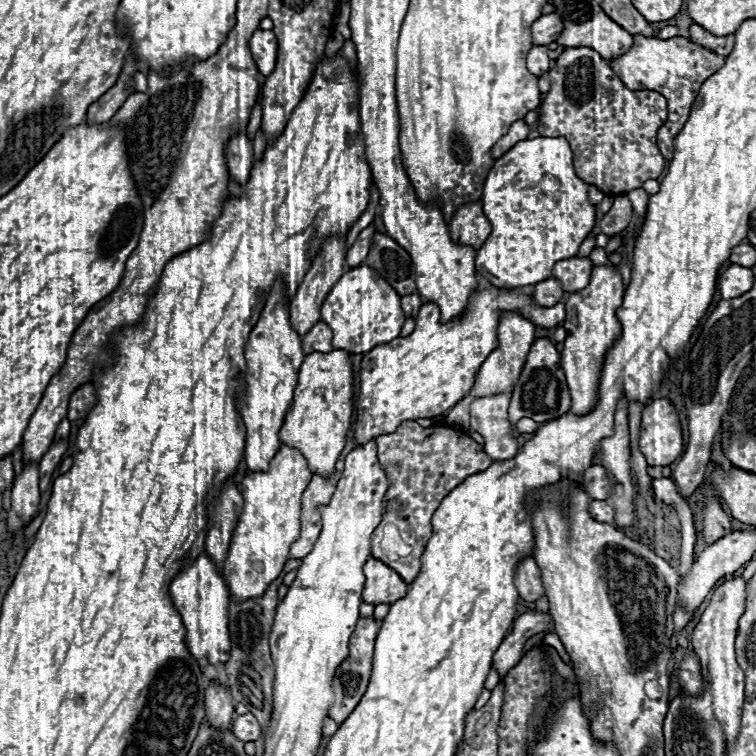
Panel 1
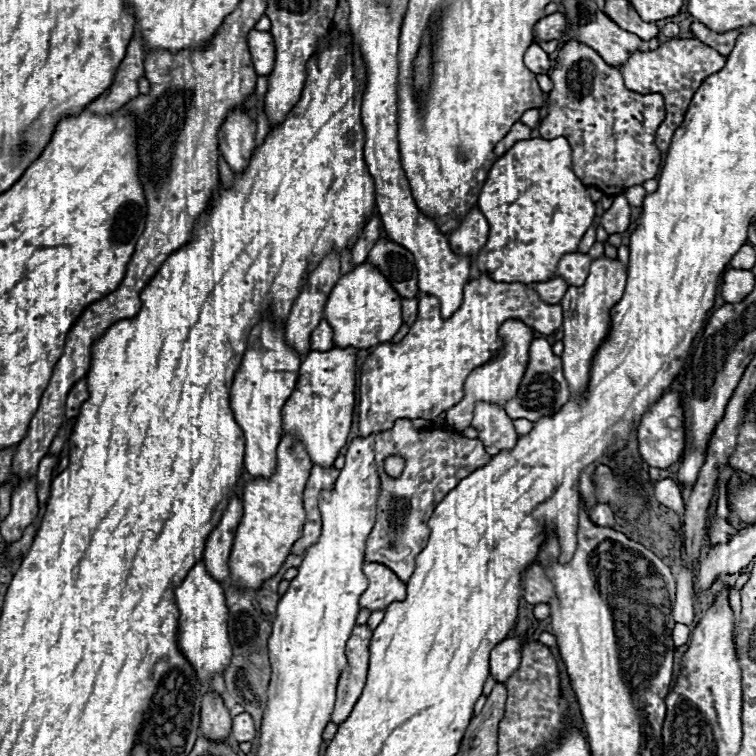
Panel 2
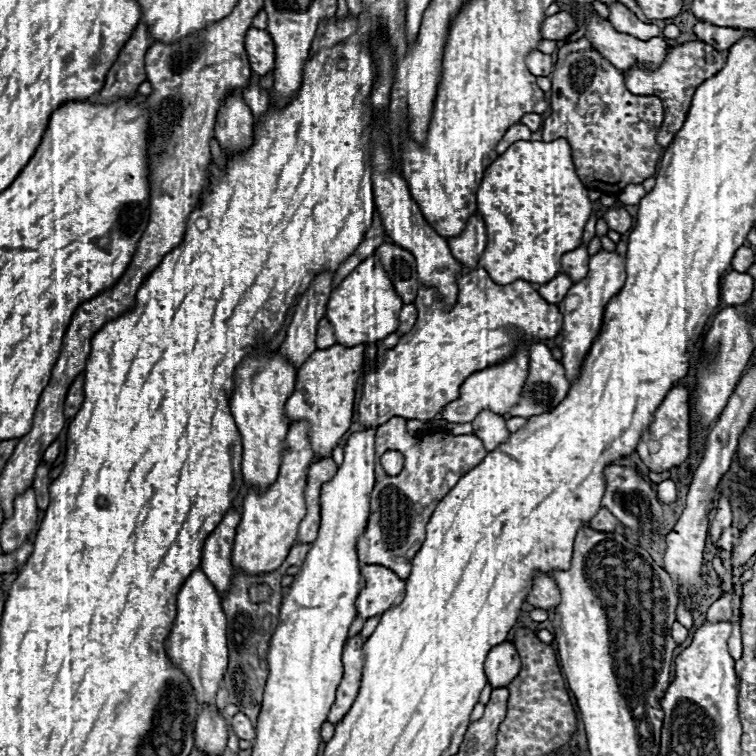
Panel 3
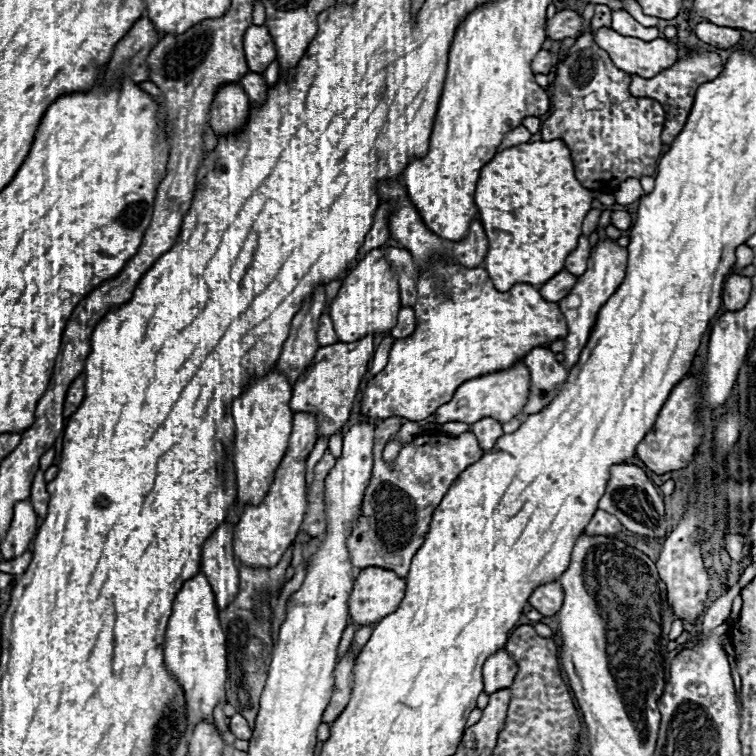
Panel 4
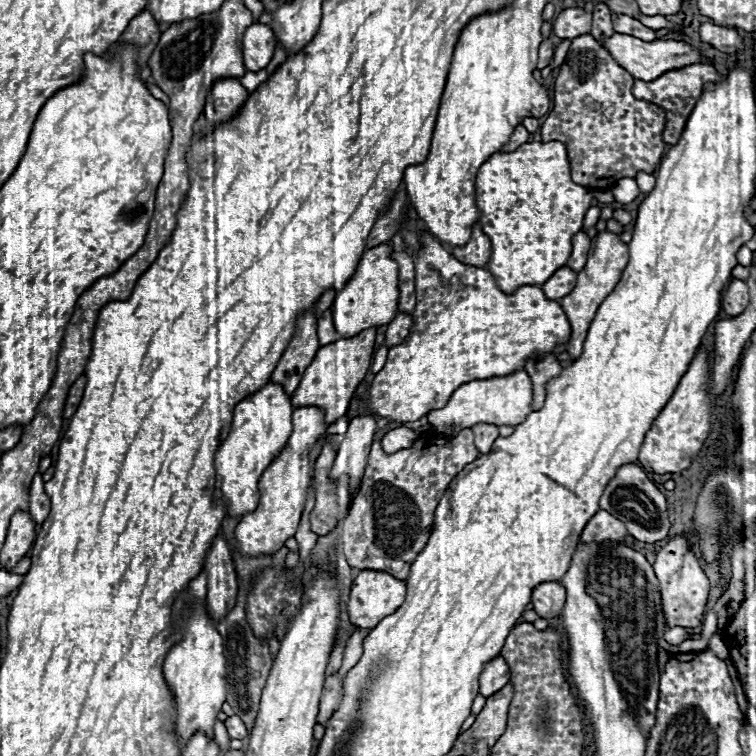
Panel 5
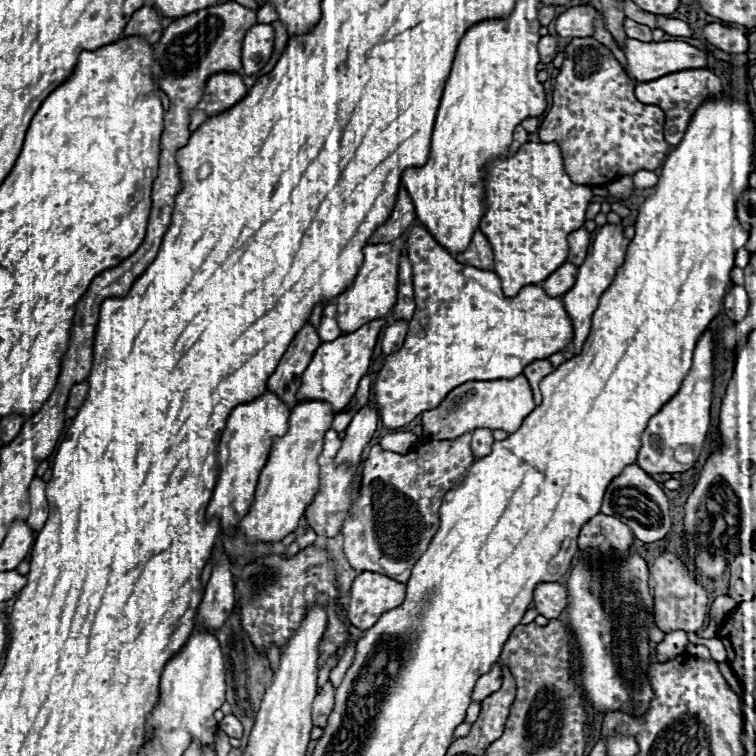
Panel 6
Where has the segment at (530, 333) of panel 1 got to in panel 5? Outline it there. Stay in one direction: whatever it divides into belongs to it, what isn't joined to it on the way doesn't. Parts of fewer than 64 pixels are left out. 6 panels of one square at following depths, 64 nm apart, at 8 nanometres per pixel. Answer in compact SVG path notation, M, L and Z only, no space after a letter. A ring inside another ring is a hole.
M518 370L510 376L488 378L488 380L472 380L462 384L450 396L448 404L440 410L432 410L426 414L428 424L440 436L456 436L464 428L472 428L476 424L494 424L494 426L518 426L532 412L532 384L524 370ZM452 428L452 434L448 430Z

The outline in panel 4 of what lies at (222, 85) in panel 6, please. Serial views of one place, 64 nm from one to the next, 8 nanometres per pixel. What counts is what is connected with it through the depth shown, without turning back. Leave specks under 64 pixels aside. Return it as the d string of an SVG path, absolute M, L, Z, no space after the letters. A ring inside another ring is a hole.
M224 84L218 88L210 106L210 128L220 134L236 132L244 126L250 106L240 84Z

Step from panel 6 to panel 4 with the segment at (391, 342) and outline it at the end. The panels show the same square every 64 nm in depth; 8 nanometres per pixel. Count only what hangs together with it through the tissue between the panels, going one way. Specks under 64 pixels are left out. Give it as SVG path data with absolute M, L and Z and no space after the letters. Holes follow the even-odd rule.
M402 308L398 312L398 322L396 326L390 330L390 336L394 340L400 340L400 338L406 338L414 332L414 326L416 326L416 320L414 320L414 310L412 308Z

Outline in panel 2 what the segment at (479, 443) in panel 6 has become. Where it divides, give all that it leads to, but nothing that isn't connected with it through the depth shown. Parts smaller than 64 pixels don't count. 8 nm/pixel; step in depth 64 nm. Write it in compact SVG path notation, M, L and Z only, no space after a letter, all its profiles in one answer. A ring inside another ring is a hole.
M478 404L472 426L478 430L478 438L484 442L488 454L496 454L516 444L518 434L514 432L512 420L506 416L504 408L496 408L494 404Z

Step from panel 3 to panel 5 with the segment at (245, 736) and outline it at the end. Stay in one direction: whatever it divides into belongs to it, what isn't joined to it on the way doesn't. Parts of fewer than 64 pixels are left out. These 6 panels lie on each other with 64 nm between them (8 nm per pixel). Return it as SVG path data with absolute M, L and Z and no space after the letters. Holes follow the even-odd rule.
M230 716L224 724L226 724L226 730L228 730L230 738L242 740L246 736L246 728L244 728L244 724L242 724L242 720L238 716Z

